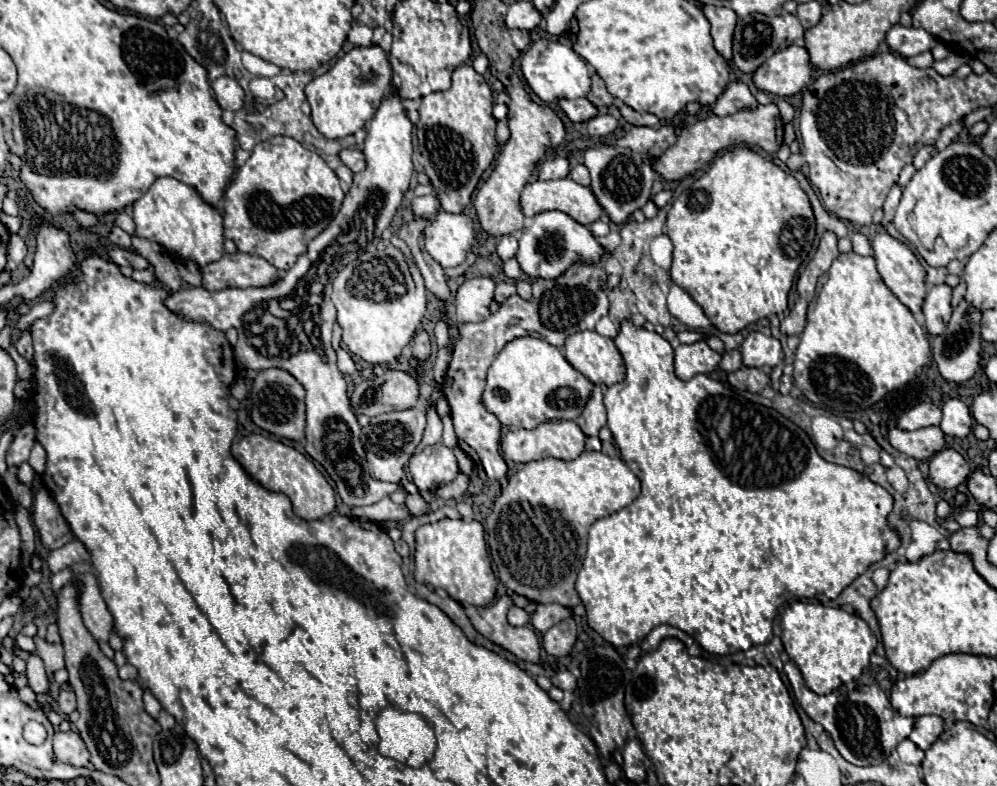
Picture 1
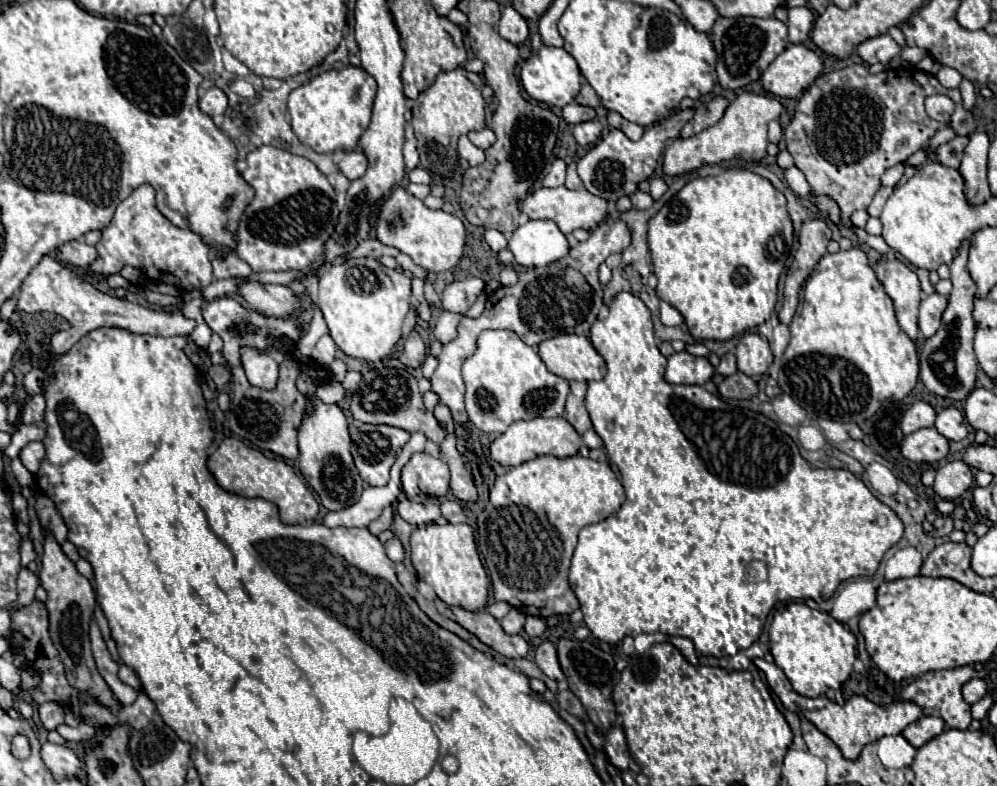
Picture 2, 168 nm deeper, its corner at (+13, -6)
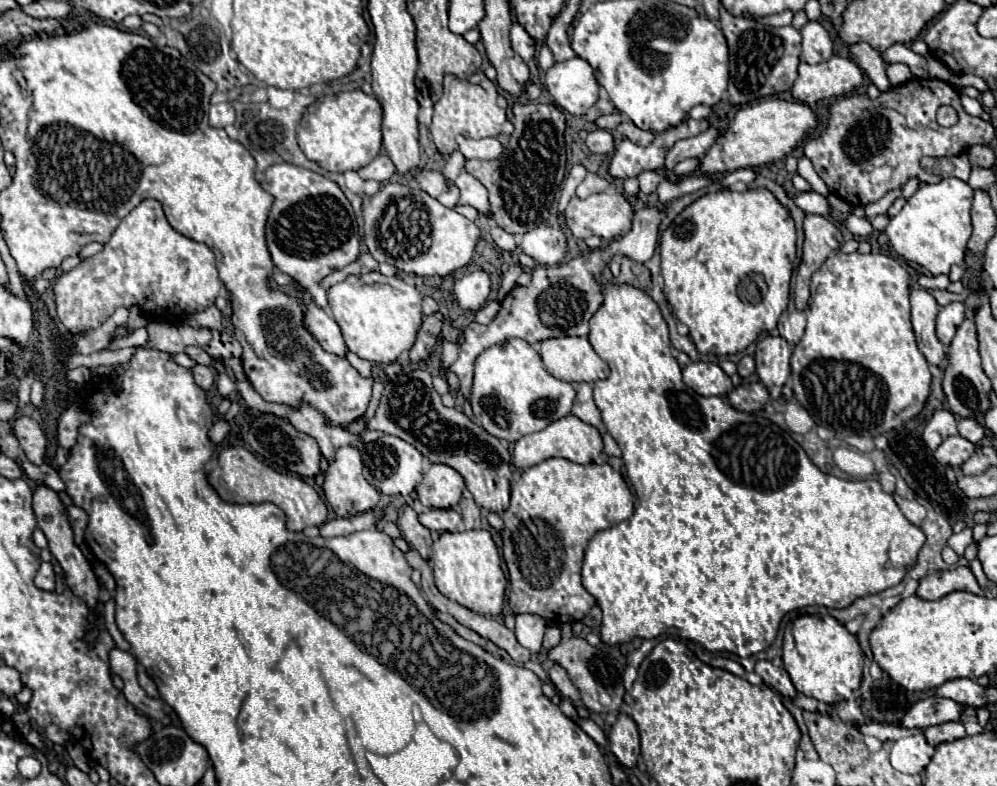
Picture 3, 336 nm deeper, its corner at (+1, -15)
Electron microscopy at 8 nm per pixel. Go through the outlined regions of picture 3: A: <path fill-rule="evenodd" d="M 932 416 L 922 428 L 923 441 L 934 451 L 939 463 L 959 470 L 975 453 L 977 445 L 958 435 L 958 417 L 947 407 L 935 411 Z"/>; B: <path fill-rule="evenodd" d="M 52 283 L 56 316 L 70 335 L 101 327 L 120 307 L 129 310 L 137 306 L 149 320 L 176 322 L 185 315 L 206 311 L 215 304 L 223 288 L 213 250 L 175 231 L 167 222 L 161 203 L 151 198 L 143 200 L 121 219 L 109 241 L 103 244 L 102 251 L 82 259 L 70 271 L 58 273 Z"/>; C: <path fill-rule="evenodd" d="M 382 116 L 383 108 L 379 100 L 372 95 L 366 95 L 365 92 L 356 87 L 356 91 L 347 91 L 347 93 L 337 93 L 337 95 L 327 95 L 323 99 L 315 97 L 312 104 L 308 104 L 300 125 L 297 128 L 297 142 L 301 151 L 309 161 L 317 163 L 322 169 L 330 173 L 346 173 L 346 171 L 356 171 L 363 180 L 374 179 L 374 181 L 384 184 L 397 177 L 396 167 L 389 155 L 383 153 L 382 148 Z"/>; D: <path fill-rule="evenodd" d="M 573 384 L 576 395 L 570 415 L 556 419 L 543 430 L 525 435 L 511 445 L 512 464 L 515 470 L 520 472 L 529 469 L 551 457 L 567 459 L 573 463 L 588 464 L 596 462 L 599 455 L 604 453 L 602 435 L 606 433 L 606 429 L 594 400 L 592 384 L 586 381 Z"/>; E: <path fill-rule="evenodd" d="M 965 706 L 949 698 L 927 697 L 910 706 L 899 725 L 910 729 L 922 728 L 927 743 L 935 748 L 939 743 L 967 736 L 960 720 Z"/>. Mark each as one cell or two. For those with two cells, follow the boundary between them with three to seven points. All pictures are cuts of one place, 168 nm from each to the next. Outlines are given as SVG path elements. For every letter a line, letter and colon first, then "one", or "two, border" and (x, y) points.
A: two, border (957, 435), (948, 436), (934, 451)
B: one
C: two, border (382, 153), (380, 152), (356, 171)
D: two, border (571, 414), (592, 424), (602, 434)
E: two, border (960, 720), (941, 722), (928, 726), (924, 730)

